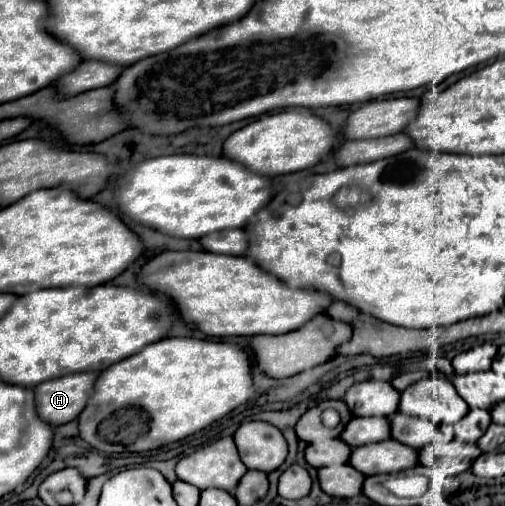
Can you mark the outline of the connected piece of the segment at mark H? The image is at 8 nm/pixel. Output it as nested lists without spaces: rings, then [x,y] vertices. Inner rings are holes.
[[[99,372],[67,374],[35,386],[37,416],[51,426],[75,420],[85,408],[97,376]]]

